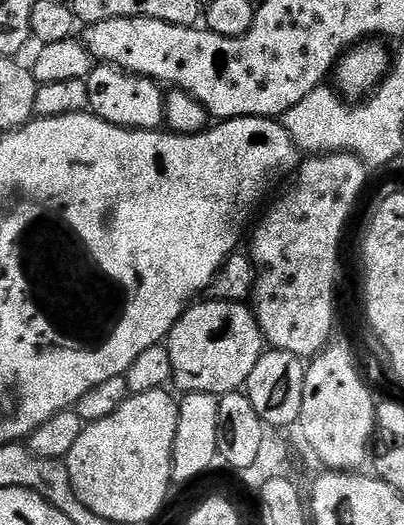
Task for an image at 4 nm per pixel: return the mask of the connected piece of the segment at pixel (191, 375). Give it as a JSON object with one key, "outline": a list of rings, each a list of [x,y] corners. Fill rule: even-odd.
{"outline":[[[220,301],[194,302],[188,311],[183,313],[177,324],[171,329],[167,346],[171,353],[171,369],[173,383],[181,393],[194,395],[230,395],[232,391],[241,391],[251,377],[255,365],[259,365],[259,357],[267,349],[265,334],[257,324],[257,316],[252,306],[245,303],[223,303]]]}

